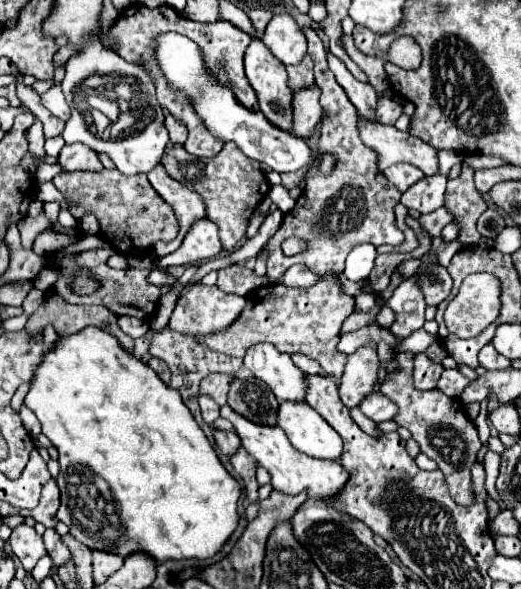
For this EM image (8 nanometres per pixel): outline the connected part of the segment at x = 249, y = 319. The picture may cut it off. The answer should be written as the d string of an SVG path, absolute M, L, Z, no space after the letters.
M325 274L311 288L287 288L281 284L269 284L247 296L247 306L231 328L211 336L199 336L197 340L201 344L207 344L215 352L237 358L243 358L247 348L251 348L253 344L269 342L279 352L303 352L305 356L317 360L327 376L341 378L347 356L339 354L335 346L339 342L343 320L355 310L353 304L355 300L341 290L337 274Z

